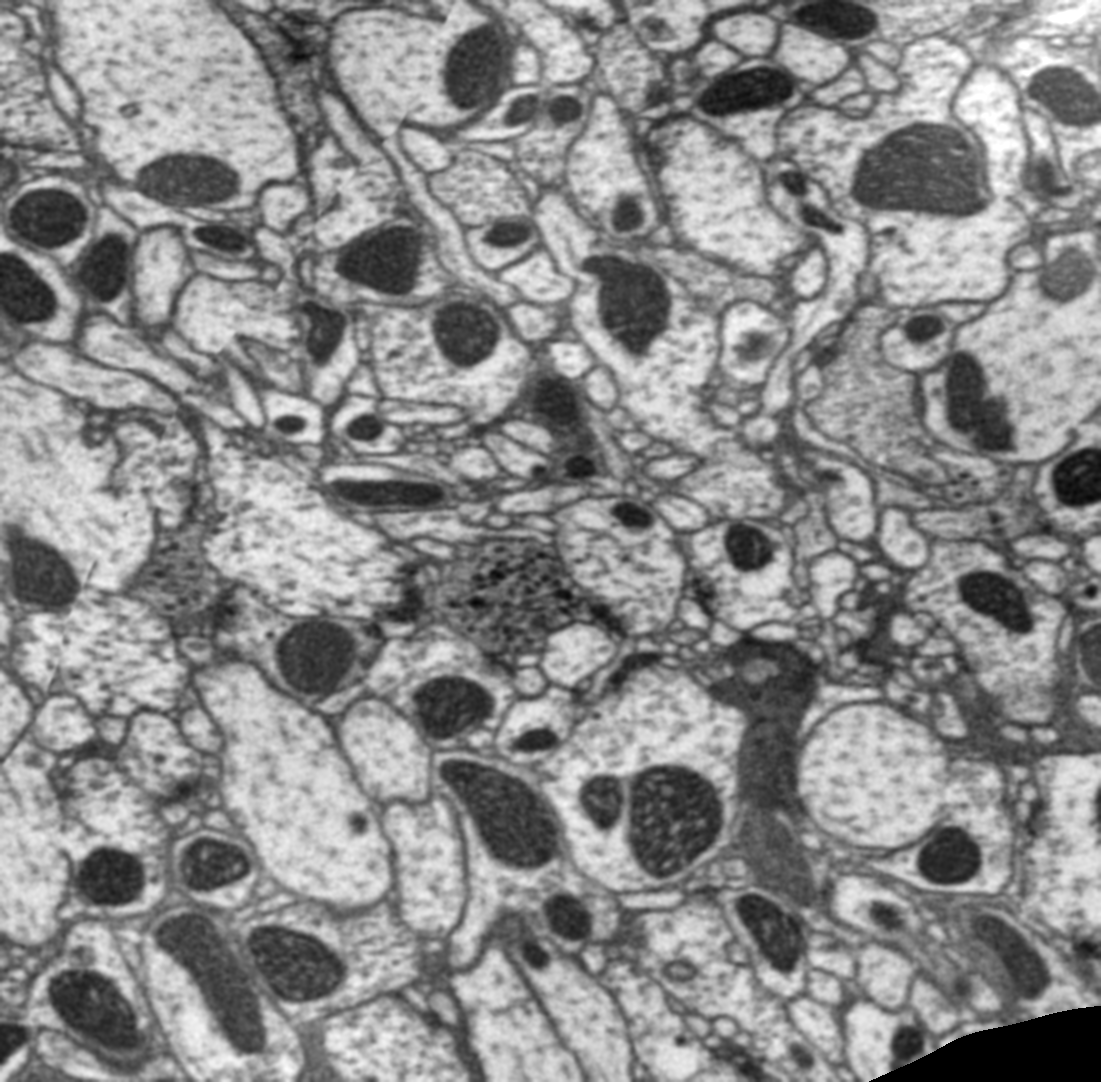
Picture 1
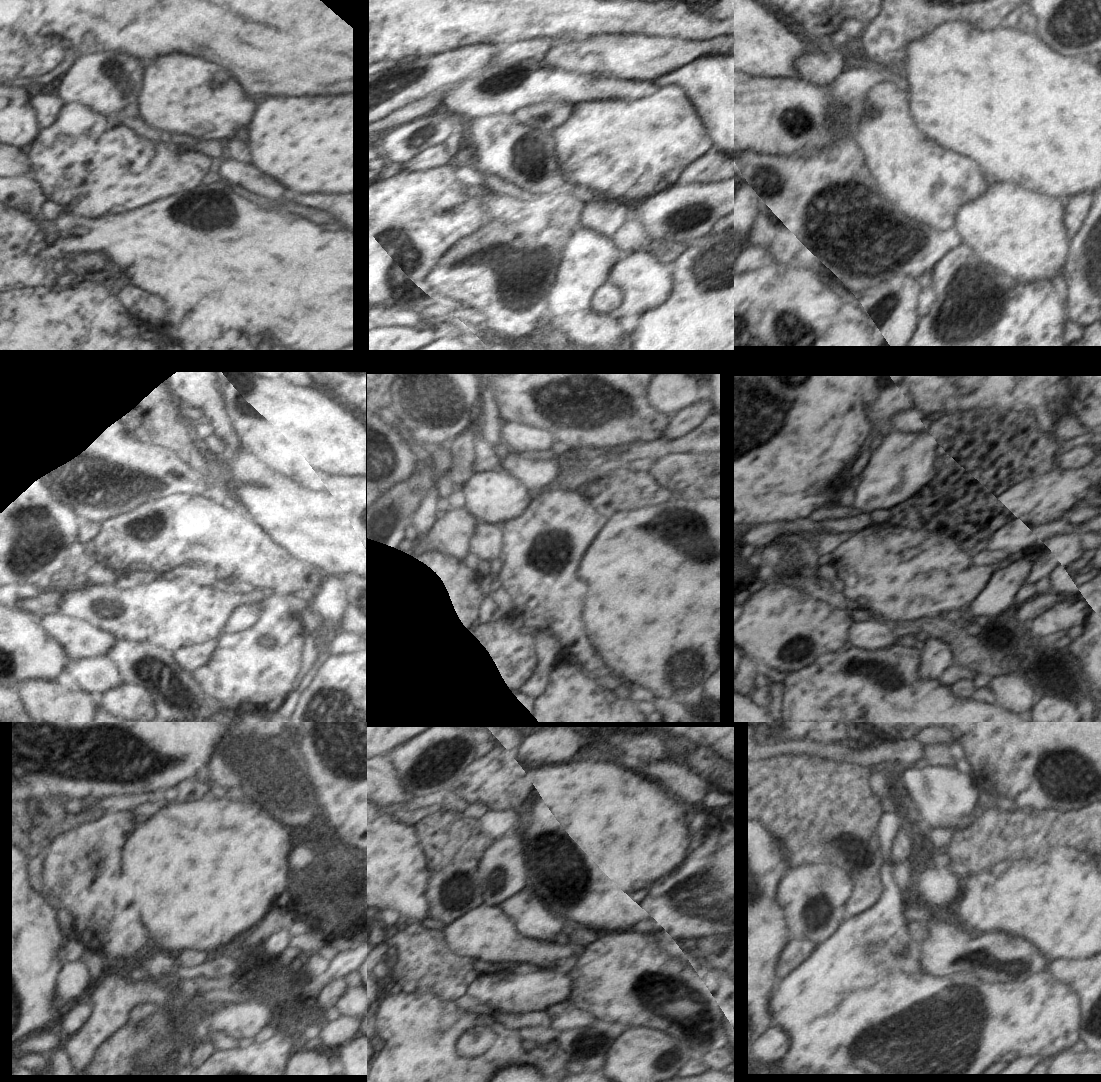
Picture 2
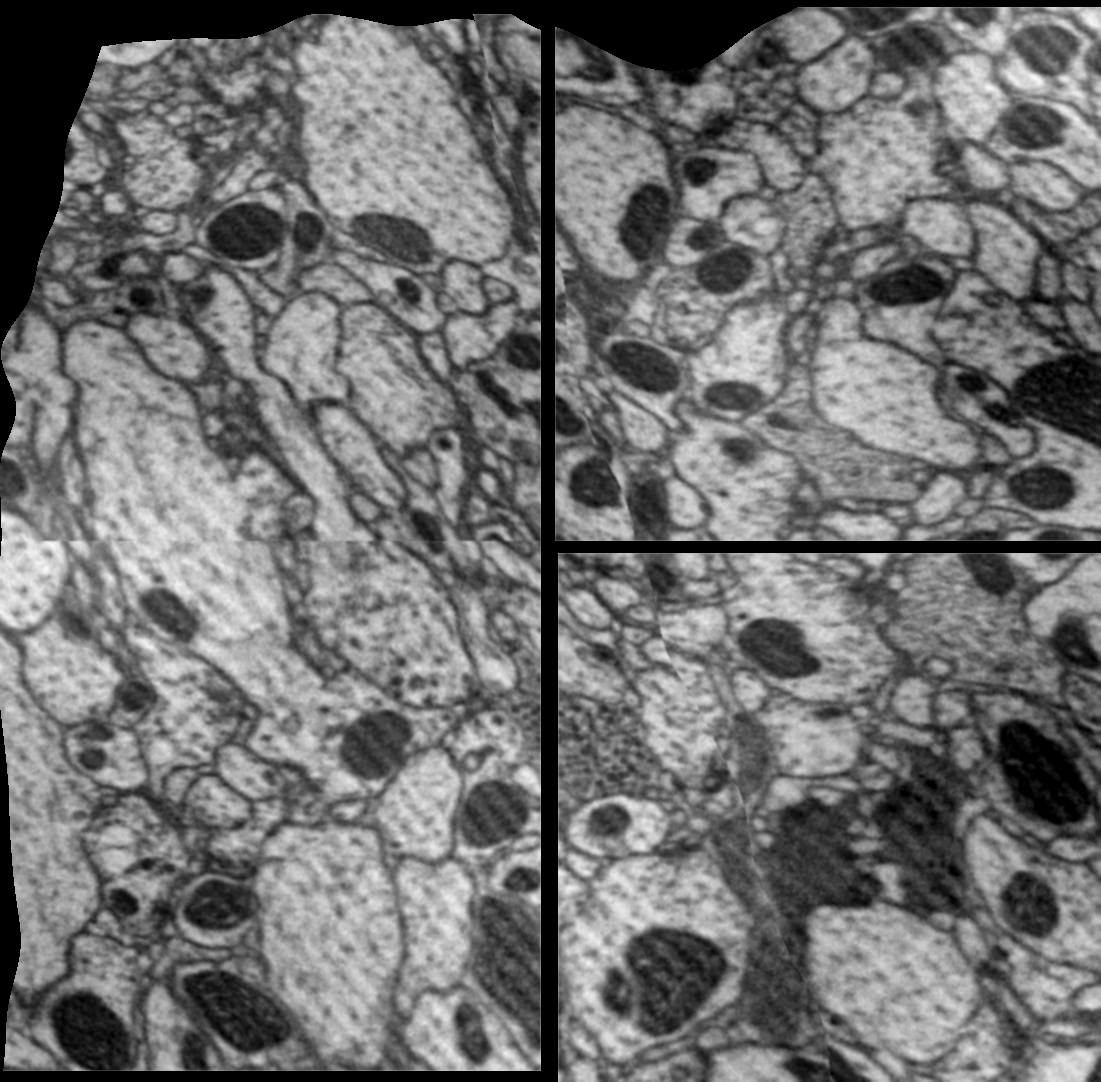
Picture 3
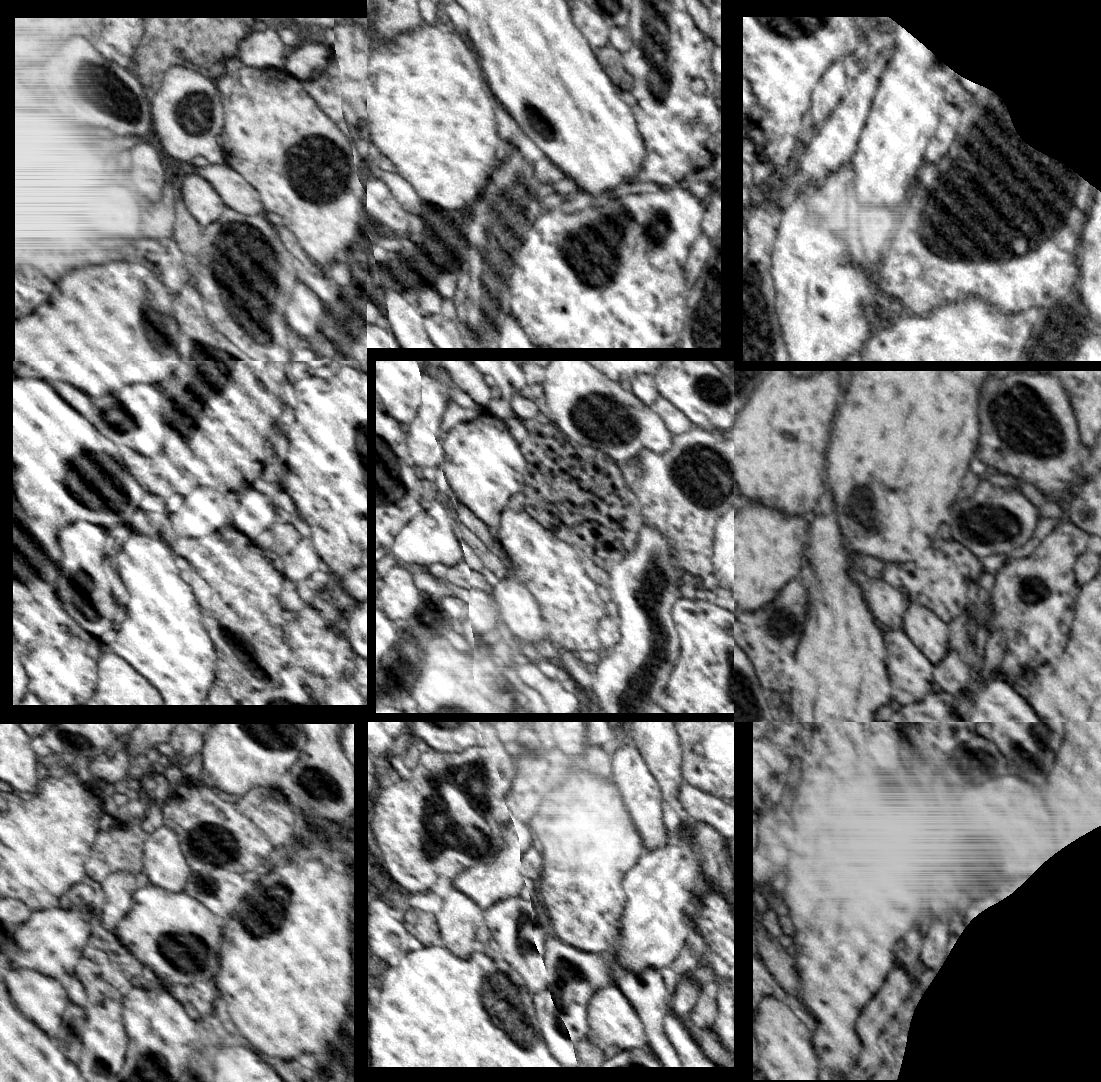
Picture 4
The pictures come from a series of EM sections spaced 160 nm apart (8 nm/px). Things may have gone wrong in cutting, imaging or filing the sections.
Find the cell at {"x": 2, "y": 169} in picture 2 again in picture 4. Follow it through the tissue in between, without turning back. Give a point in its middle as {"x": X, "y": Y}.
{"x": 910, "y": 673}

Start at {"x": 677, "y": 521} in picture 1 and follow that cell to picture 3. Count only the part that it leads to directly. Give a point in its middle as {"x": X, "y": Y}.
{"x": 751, "y": 690}

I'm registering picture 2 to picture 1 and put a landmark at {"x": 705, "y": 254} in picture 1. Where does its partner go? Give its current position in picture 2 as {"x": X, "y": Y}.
{"x": 1047, "y": 857}

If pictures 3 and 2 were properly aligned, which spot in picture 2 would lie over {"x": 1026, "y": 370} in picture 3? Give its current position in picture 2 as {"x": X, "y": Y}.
{"x": 983, "y": 1015}

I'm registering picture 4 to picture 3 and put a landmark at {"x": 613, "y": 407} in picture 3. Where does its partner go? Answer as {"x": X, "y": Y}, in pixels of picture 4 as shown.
{"x": 383, "y": 753}

